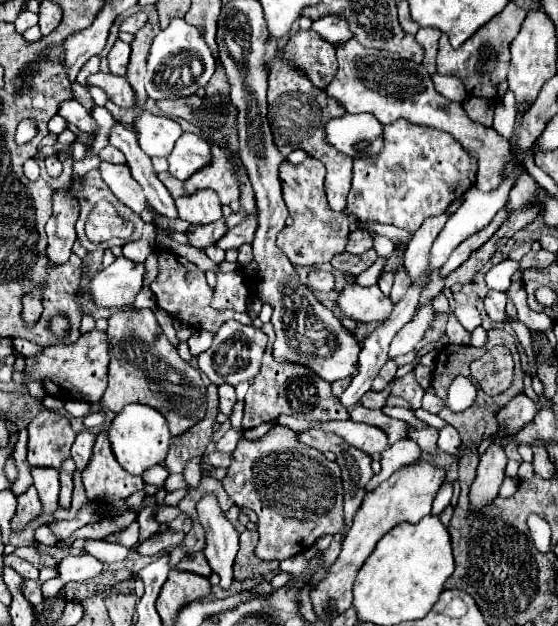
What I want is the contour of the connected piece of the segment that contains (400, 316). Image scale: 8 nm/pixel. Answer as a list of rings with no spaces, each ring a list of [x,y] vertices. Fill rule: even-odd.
[[[419,282],[419,284],[415,284],[415,286],[411,286],[409,290],[407,290],[407,294],[405,294],[405,298],[399,302],[399,304],[395,304],[395,308],[393,308],[393,314],[379,326],[379,328],[375,328],[373,330],[373,334],[365,340],[365,344],[363,344],[363,348],[361,348],[361,354],[359,354],[359,374],[353,378],[353,382],[351,382],[351,386],[343,392],[343,396],[341,396],[341,402],[343,402],[343,406],[345,408],[351,408],[351,406],[355,406],[355,404],[359,404],[359,398],[367,392],[367,390],[371,390],[371,384],[373,384],[373,380],[375,380],[375,376],[379,374],[379,370],[381,370],[381,366],[387,362],[387,352],[389,352],[389,344],[391,344],[391,340],[395,338],[395,334],[407,324],[407,320],[411,320],[411,316],[413,316],[413,312],[415,312],[415,308],[417,308],[417,302],[419,302],[419,294],[421,294],[421,288],[423,288],[423,282]]]

